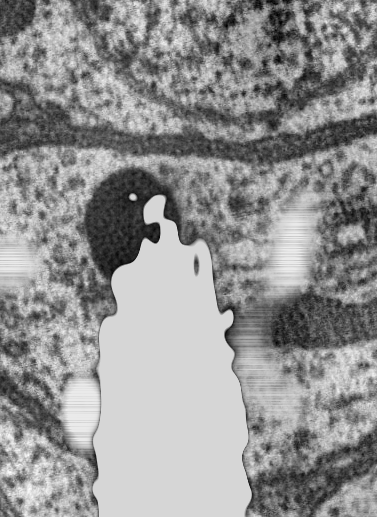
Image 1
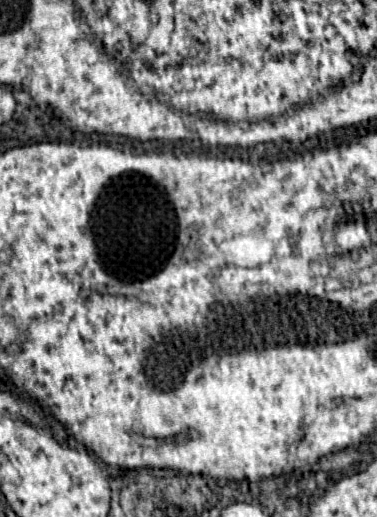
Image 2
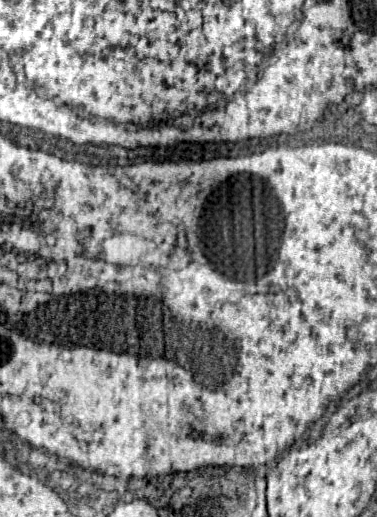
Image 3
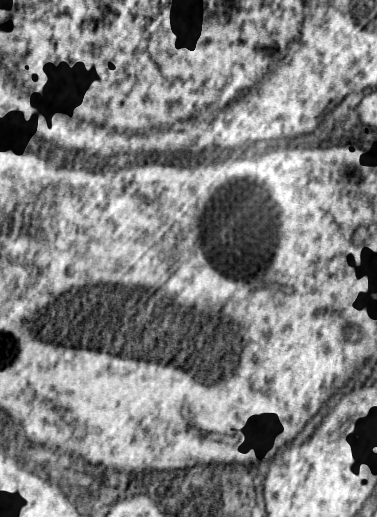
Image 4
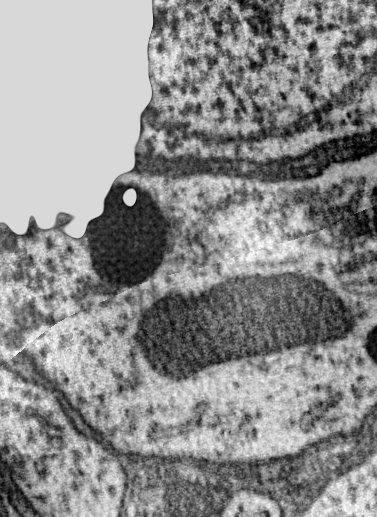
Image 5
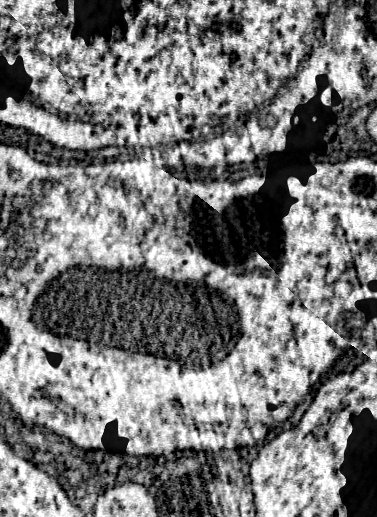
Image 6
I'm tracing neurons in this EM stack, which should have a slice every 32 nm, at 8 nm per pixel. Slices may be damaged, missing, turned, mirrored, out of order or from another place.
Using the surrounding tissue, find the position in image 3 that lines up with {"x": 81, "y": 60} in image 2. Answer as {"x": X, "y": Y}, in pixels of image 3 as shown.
{"x": 295, "y": 60}

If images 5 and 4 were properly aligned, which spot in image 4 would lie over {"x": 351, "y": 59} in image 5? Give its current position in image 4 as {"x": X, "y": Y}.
{"x": 14, "y": 54}

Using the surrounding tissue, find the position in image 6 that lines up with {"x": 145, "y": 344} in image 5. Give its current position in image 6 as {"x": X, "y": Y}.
{"x": 231, "y": 338}

